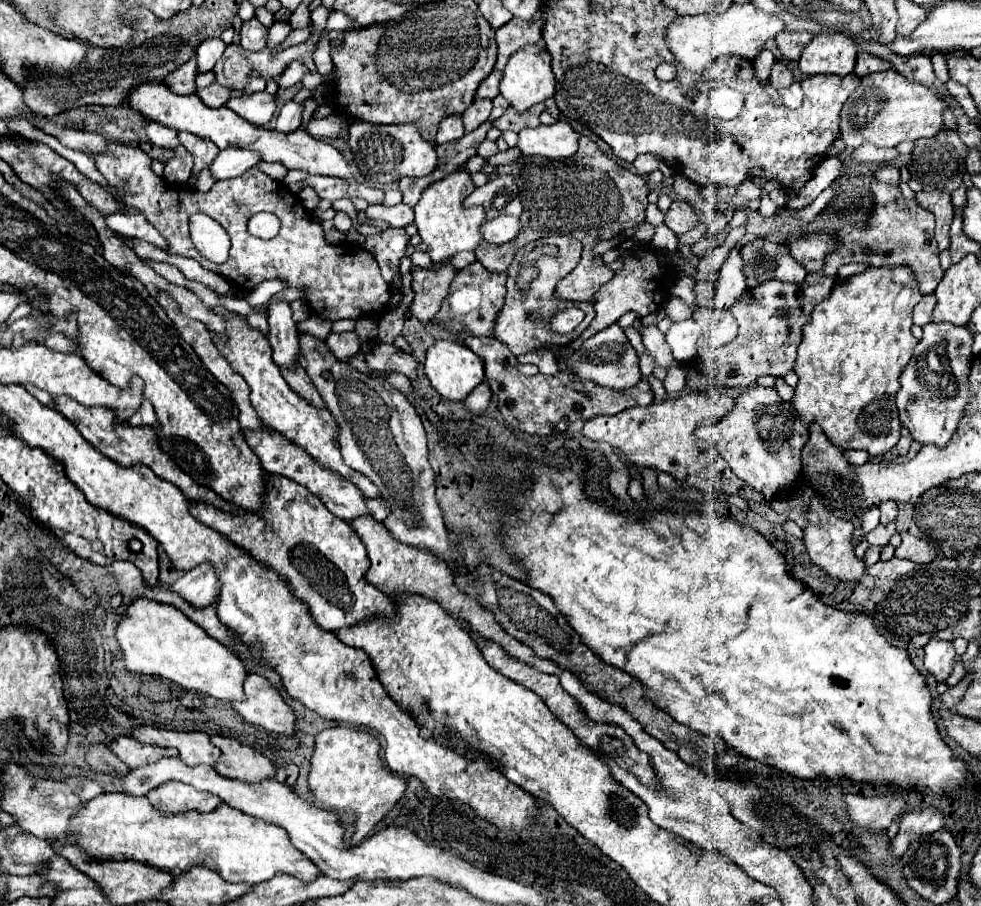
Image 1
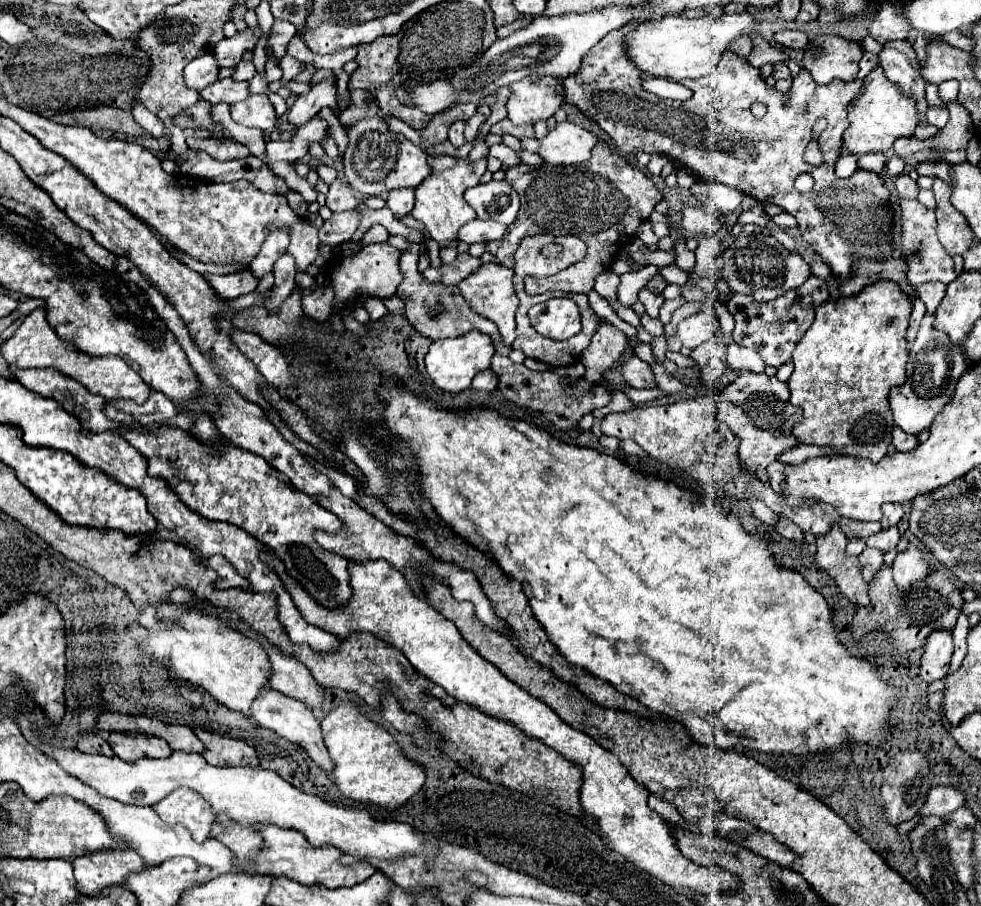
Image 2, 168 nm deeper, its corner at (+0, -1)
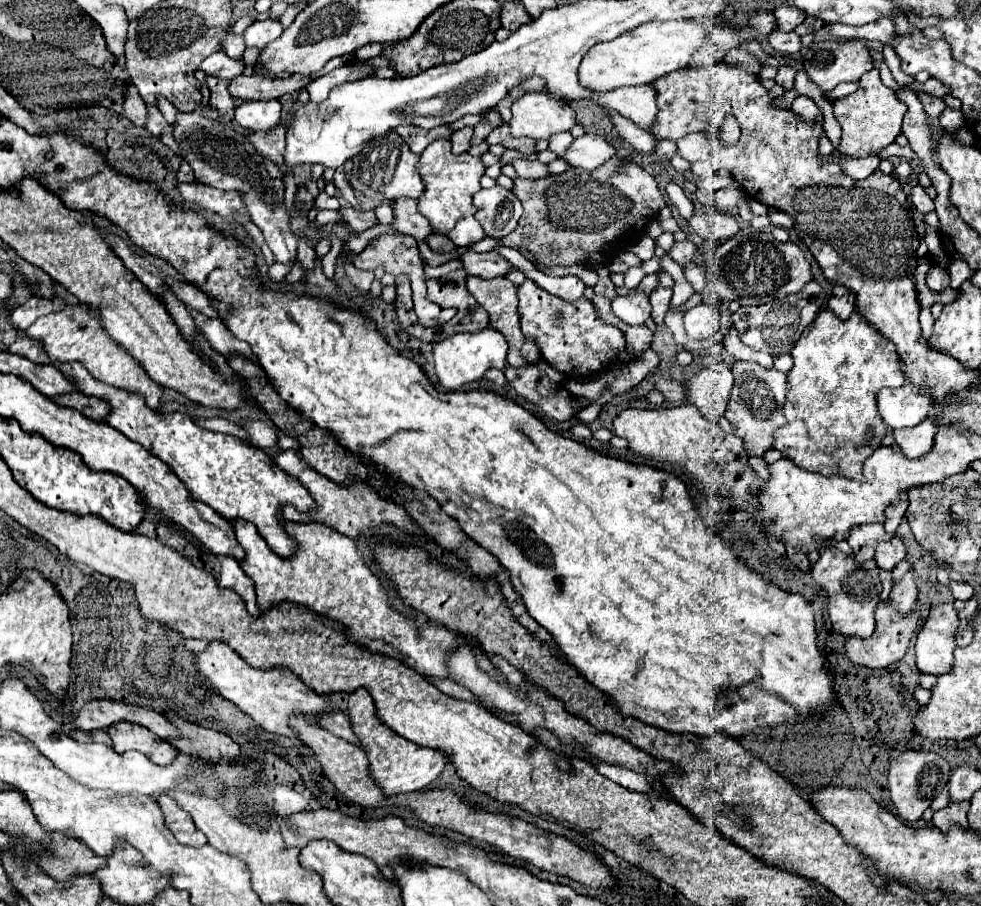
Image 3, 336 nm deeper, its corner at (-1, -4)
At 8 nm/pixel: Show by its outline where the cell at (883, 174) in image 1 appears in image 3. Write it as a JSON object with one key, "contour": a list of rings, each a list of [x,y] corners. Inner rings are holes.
{"contour":[[[915,186],[915,188],[913,188],[913,192],[911,192],[911,202],[913,202],[913,206],[915,206],[921,214],[929,214],[929,212],[935,210],[933,200],[927,196],[927,192],[925,192],[923,186]]]}

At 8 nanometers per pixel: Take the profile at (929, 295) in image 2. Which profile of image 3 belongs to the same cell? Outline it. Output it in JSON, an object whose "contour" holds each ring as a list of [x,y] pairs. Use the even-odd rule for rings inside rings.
{"contour":[[[931,266],[929,268],[929,272],[927,272],[927,286],[931,288],[931,290],[943,290],[943,288],[947,288],[949,286],[949,276],[947,276],[947,270],[941,270],[939,266]]]}

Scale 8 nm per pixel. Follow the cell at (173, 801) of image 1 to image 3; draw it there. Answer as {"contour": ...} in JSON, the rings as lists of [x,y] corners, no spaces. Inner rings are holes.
{"contour":[[[163,794],[163,796],[159,796],[157,802],[163,812],[165,826],[169,826],[169,830],[173,832],[177,842],[183,842],[185,846],[195,846],[195,848],[207,844],[205,834],[201,834],[201,830],[197,830],[191,816],[173,798]]]}

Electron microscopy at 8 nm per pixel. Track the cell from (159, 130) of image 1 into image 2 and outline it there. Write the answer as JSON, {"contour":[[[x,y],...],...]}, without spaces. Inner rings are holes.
{"contour":[[[134,103],[134,113],[132,115],[152,137],[160,139],[160,137],[166,135],[166,129],[164,129],[162,121],[156,119],[156,115],[152,115],[146,107],[142,107],[142,103]]]}

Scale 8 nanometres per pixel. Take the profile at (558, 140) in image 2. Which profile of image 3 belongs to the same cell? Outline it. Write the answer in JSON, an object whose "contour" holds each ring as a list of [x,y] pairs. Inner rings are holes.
{"contour":[[[583,134],[573,142],[573,146],[563,156],[573,168],[583,170],[595,170],[597,166],[603,166],[609,158],[615,156],[615,148],[597,134]]]}

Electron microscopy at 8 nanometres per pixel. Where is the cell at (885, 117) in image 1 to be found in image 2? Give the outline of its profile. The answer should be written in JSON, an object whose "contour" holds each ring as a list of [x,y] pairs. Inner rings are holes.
{"contour":[[[876,67],[864,79],[864,87],[860,95],[848,107],[848,121],[850,127],[844,131],[844,143],[852,151],[852,155],[860,157],[866,153],[886,153],[892,149],[894,141],[900,137],[912,137],[918,125],[918,111],[916,103],[908,99],[896,83],[884,77],[882,67]]]}

